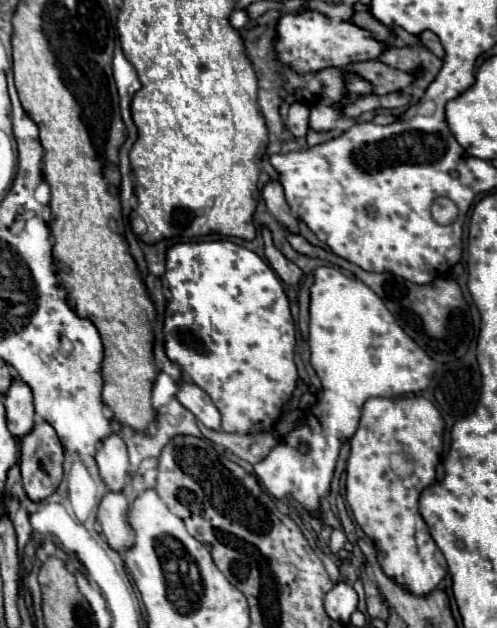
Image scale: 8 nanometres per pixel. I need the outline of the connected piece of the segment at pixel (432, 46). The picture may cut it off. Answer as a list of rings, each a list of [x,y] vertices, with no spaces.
[[[424,31],[424,33],[420,35],[420,41],[422,41],[422,45],[428,47],[438,59],[442,59],[442,43],[440,43],[440,39],[438,39],[436,33],[432,33],[432,31]]]

